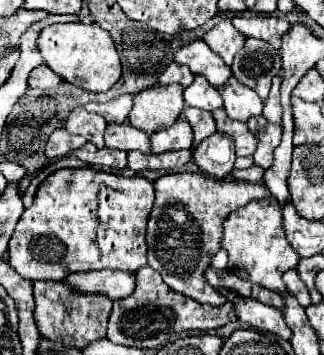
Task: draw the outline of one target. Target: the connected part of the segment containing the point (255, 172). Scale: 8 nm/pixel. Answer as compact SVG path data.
M253 165L253 167L245 169L245 171L235 171L235 177L251 181L251 183L259 183L261 177L263 177L263 169L259 165Z

